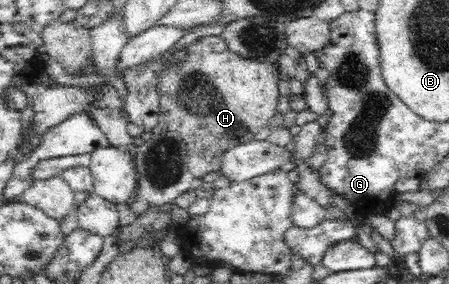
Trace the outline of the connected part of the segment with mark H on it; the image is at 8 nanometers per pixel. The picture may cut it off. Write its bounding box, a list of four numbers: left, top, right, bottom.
[158,36,280,178]

